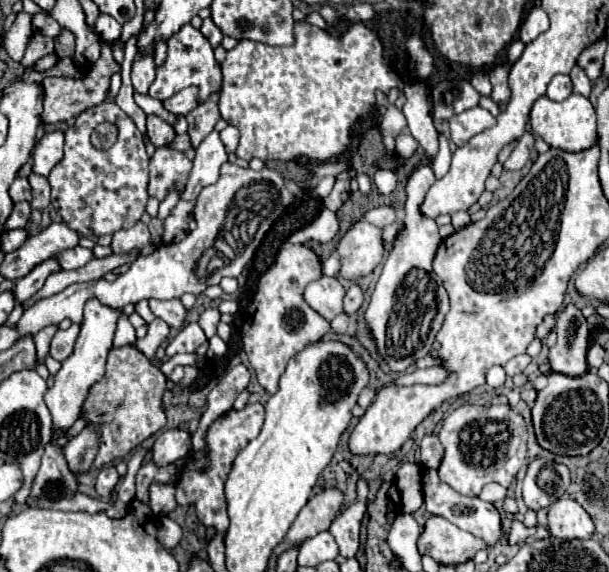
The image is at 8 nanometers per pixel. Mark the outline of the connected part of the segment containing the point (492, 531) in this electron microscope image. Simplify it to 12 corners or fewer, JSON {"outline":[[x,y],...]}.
{"outline":[[423,469],[427,513],[493,545],[503,537],[495,505],[459,495]]}

